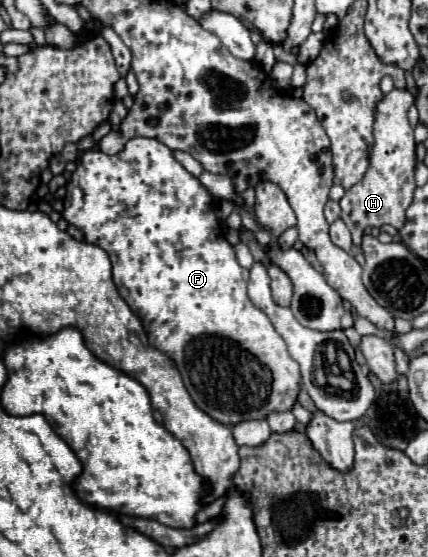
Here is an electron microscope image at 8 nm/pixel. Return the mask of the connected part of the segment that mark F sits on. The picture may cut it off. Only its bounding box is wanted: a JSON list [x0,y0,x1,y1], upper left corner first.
[62,138,300,426]

